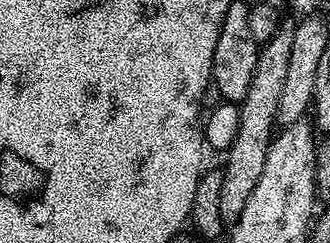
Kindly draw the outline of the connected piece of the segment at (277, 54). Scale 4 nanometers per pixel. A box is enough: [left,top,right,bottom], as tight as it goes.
[220,18,296,225]

